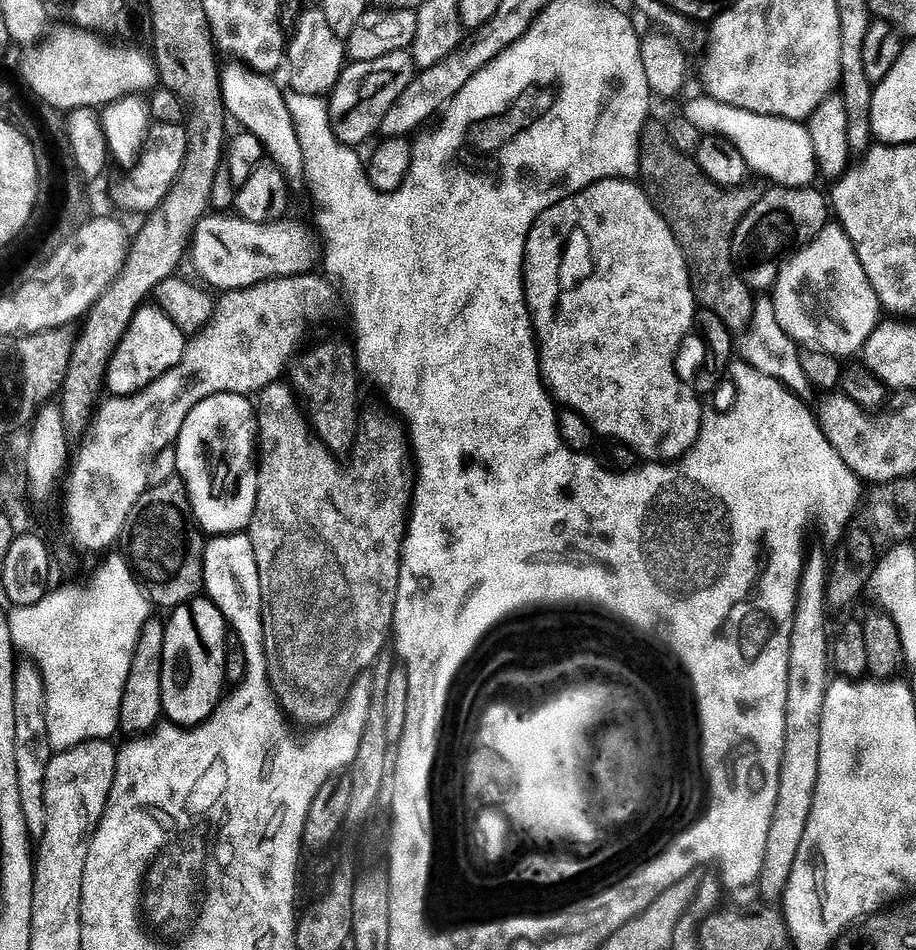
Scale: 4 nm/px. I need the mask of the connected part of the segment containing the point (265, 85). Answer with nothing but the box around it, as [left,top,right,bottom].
[220,62,304,174]

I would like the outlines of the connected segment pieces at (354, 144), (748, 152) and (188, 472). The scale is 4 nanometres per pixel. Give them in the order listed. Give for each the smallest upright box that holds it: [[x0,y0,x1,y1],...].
[[330,51,414,149],[684,94,817,189],[176,393,258,498]]

